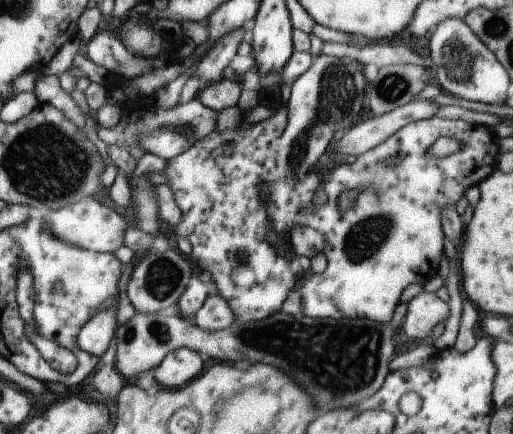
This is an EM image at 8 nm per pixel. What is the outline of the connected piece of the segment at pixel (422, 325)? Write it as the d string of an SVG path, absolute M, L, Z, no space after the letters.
M424 291L408 300L408 312L404 318L406 330L410 335L426 338L428 332L437 324L446 324L450 318L448 303L440 299L436 293Z

